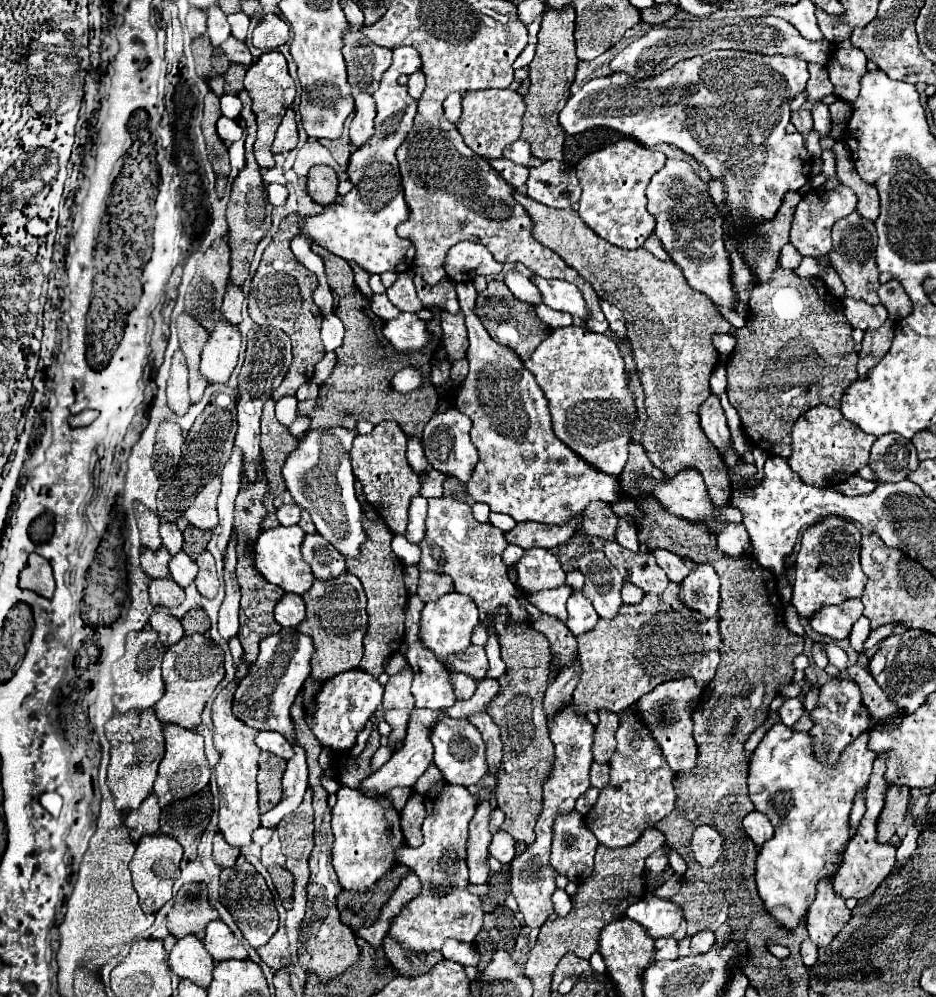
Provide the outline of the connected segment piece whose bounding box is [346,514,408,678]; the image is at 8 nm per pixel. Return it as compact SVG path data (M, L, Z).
M366 514L362 516L362 526L366 530L362 554L354 560L346 560L346 570L362 582L368 596L368 630L364 636L364 658L360 662L360 668L378 678L382 674L384 660L390 658L404 640L404 604L408 600L408 592L404 588L404 566L390 548L390 542L394 538L390 528L382 518L374 522L366 518Z

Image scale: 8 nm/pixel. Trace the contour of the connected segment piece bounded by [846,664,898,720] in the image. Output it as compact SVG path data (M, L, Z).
M852 664L852 666L846 668L846 672L860 686L862 702L864 702L864 706L868 708L868 712L874 720L882 720L882 718L898 714L898 706L892 704L892 700L882 692L882 688L874 682L874 678L870 674L866 674L866 670L862 666Z

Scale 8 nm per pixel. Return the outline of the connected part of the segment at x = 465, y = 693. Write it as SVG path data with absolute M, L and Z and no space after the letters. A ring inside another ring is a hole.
M452 672L452 682L454 682L454 692L458 700L468 700L472 698L474 690L476 690L476 680L466 676L466 674L456 674Z

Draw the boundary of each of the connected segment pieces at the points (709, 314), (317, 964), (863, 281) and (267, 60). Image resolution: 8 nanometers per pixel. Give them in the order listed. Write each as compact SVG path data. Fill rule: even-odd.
M518 190L512 194L528 210L534 238L562 256L570 268L590 282L600 300L608 300L624 312L638 380L646 396L648 420L640 444L650 462L664 474L678 474L678 470L688 468L698 470L714 506L728 506L730 478L726 478L726 470L720 472L722 458L710 446L706 434L702 434L698 406L710 396L708 380L718 364L712 336L732 332L730 322L716 312L706 294L688 286L682 270L674 262L662 262L644 248L624 250L602 240L582 222L574 208L556 210L530 200Z
M302 694L296 698L294 706L292 706L292 720L296 726L296 736L298 736L298 744L306 750L306 764L308 764L308 772L310 772L310 788L314 790L314 824L316 824L316 832L314 832L314 840L316 846L312 850L310 856L310 884L308 884L308 908L306 908L306 916L302 922L302 936L300 936L300 944L298 944L298 958L302 960L302 966L306 968L306 972L314 972L318 974L322 980L328 980L332 976L342 974L346 968L350 968L358 956L360 956L360 948L356 946L356 936L354 932L344 926L340 922L340 914L336 908L336 896L340 894L342 886L338 882L338 876L332 868L332 830L330 830L330 808L326 804L328 794L320 784L320 776L322 776L322 768L318 764L318 756L322 750L322 744L314 738L314 734L310 732L308 724L306 724L306 712L302 706Z
M855 211L849 216L840 219L832 230L832 250L828 254L830 266L840 274L844 286L846 286L846 296L864 300L868 304L878 304L878 268L874 262L874 250L876 250L876 228L874 222L866 222Z
M264 52L258 60L254 60L254 64L248 68L246 78L244 78L244 88L248 90L250 98L252 98L252 112L256 114L256 122L258 122L258 138L254 142L254 156L260 168L274 168L274 154L270 152L276 128L284 116L284 112L290 108L290 104L294 102L294 94L296 94L296 86L292 76L288 74L288 66L286 66L286 58L278 52Z

